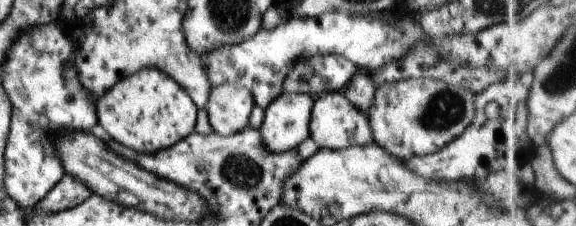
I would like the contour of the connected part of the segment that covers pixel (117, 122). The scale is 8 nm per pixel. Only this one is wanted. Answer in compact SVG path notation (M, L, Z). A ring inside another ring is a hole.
M155 67L122 78L97 100L98 123L116 143L138 153L159 152L187 138L195 130L197 110L183 86Z

